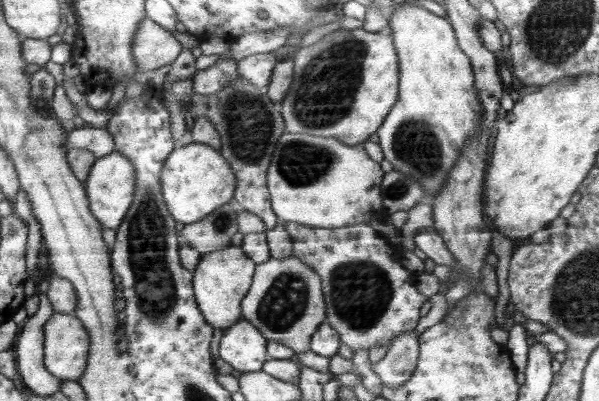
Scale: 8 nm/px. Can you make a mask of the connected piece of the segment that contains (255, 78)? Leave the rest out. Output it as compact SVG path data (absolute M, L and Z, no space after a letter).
M273 52L251 54L237 61L237 73L255 86L266 89L277 63Z

